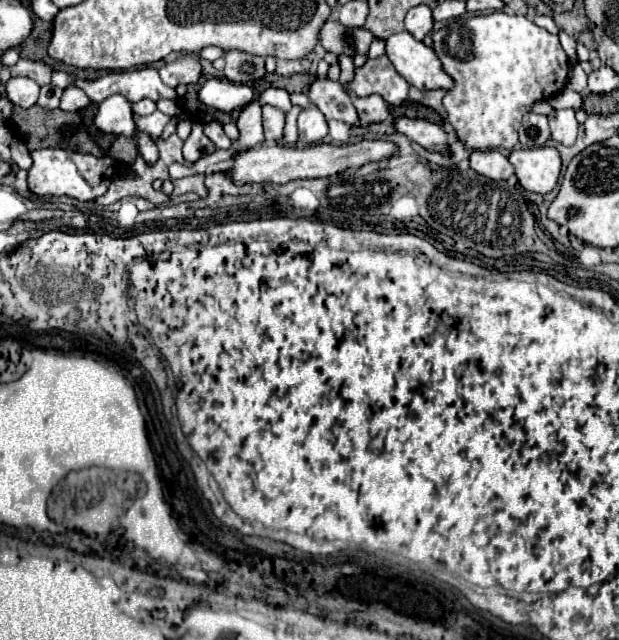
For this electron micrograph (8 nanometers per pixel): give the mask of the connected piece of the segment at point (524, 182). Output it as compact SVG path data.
M554 147L538 149L514 149L508 155L516 169L518 183L532 193L546 195L558 185L560 177L560 155Z

